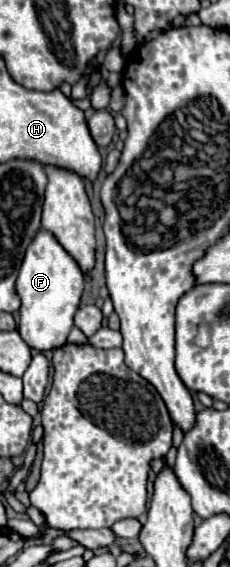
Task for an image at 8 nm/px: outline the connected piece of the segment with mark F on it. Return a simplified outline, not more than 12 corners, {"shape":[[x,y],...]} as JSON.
{"shape":[[40,229],[16,281],[18,333],[62,347],[84,275]]}

